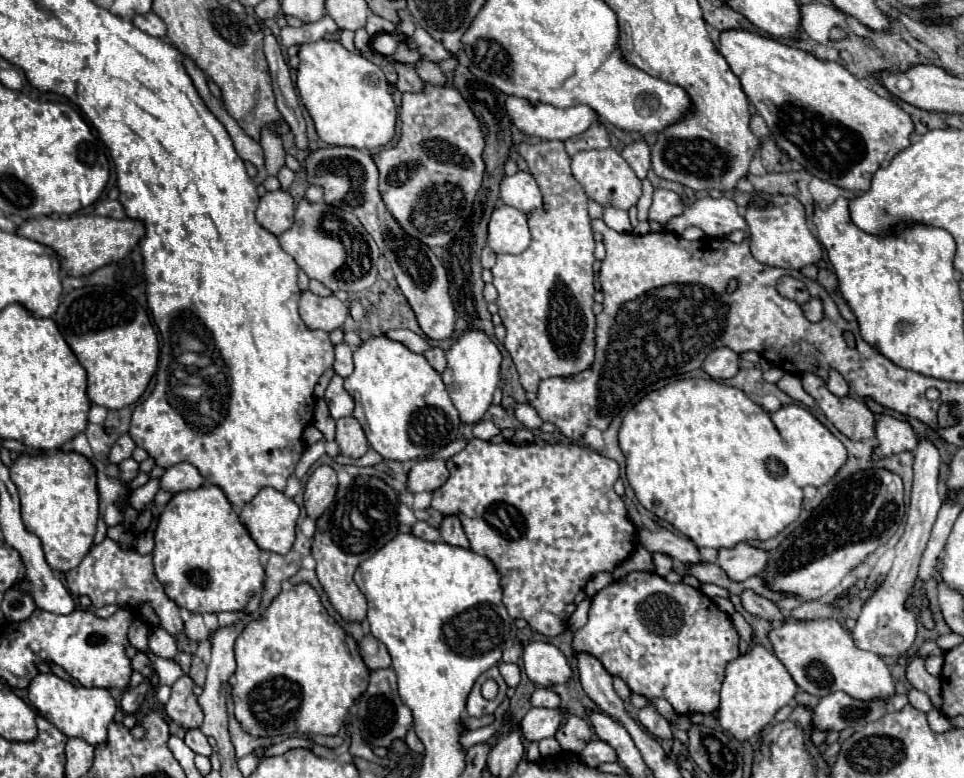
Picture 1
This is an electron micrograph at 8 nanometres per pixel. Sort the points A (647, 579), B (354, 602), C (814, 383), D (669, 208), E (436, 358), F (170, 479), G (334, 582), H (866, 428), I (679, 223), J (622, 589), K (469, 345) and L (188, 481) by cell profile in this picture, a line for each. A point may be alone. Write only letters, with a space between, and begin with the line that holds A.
A J
B G
C H
D
E
F L
I
K

